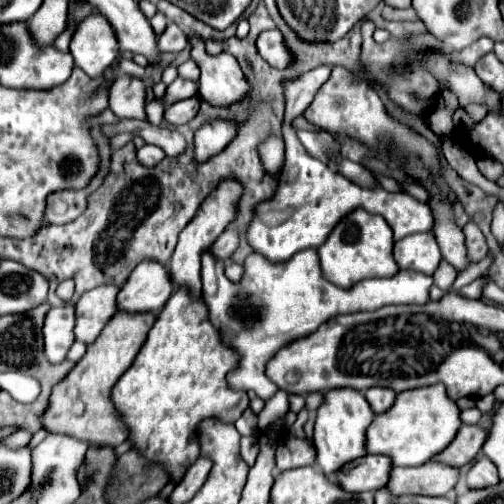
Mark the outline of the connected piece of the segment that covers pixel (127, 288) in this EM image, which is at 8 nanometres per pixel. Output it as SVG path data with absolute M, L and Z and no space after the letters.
M159 261L139 263L119 291L119 309L123 311L159 311L173 293L169 269Z

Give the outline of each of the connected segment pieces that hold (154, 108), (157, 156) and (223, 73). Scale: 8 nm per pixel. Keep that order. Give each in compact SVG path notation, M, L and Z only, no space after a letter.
M155 97L153 101L149 101L149 103L147 103L147 115L149 115L149 121L151 121L151 123L159 123L159 121L155 121L155 119L151 119L151 117L163 115L165 109L167 109L167 105L165 105L163 101L159 101L159 97Z
M145 145L137 151L137 157L141 163L145 163L145 167L155 167L159 161L165 159L165 151L161 151L161 147L157 145Z
M189 31L191 55L199 63L201 79L199 79L199 95L213 107L231 107L247 97L249 83L247 77L237 63L237 59L229 53L221 53L217 57L207 55L205 43Z

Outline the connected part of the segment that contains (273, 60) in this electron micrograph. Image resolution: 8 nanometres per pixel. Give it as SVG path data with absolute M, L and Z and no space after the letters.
M277 29L259 33L259 37L257 37L257 49L259 49L259 55L271 67L275 67L275 69L285 69L291 63L291 53L285 47L283 35Z

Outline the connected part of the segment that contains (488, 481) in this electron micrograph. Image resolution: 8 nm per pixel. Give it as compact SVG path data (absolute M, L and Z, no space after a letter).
M485 457L477 459L475 465L467 471L467 487L469 489L485 489L485 487L493 487L497 483L499 483L497 469Z

